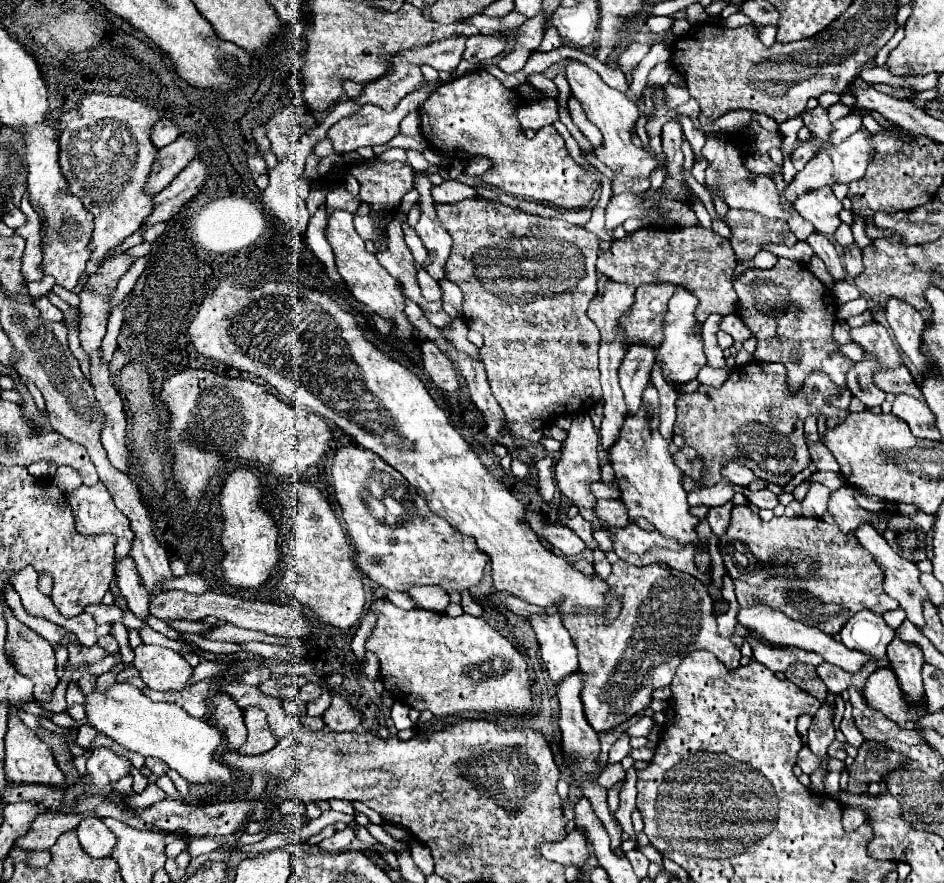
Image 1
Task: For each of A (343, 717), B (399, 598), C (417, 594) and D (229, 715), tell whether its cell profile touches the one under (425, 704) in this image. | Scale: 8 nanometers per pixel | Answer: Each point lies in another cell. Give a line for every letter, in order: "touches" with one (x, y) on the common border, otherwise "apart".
A: apart
B: touches (398, 606)
C: touches (430, 610)
D: apart

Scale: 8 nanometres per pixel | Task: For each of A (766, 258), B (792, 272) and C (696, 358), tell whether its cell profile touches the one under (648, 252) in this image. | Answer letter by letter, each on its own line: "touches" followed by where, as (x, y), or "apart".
A: touches (734, 270)
B: touches (735, 294)
C: touches (695, 307)

